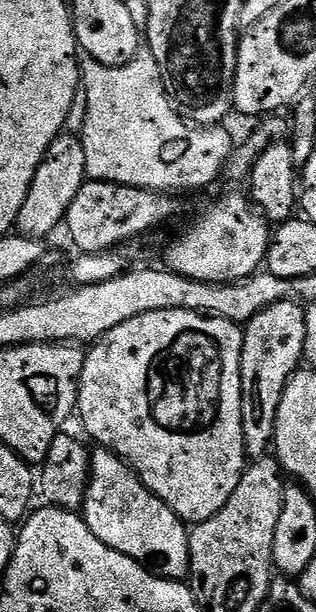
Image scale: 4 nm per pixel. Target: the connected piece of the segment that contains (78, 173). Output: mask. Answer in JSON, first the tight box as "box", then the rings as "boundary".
{"box":[16,135,87,238],"boundary":[[[80,135],[56,136],[47,154],[41,159],[39,170],[35,170],[35,178],[27,190],[27,198],[17,215],[16,231],[23,236],[46,238],[45,236],[51,235],[57,227],[62,227],[71,202],[75,202],[75,194],[79,194],[79,190],[85,185],[86,166],[87,158],[81,145]]]}

